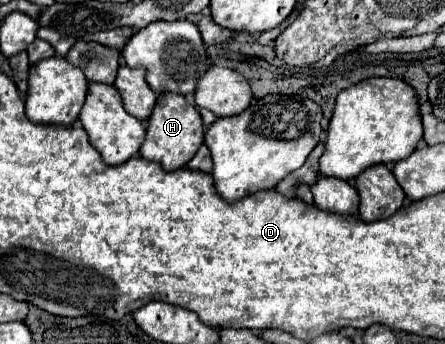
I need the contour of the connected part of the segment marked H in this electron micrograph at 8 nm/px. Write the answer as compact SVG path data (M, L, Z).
M174 92L158 94L152 116L148 118L146 140L140 148L140 156L162 164L164 170L178 170L178 168L184 168L194 158L202 142L204 142L204 124L198 108L190 104L184 96L178 96Z

